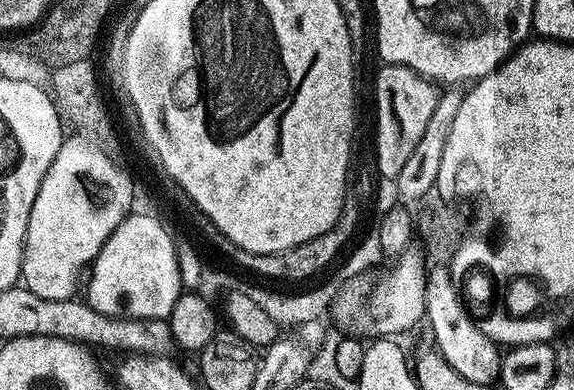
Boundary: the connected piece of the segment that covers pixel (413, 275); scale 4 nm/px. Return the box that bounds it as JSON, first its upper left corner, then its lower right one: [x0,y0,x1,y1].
[349,255,427,339]

